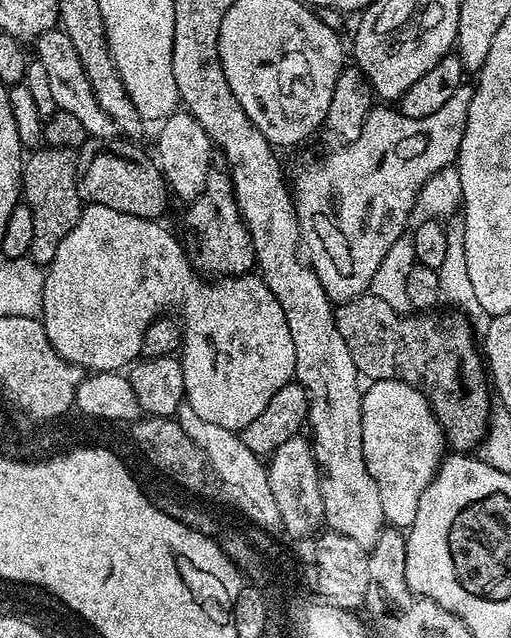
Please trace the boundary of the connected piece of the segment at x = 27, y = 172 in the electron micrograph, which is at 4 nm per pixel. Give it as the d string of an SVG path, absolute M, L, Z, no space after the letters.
M45 145L31 150L22 165L22 190L26 206L32 209L33 236L29 258L39 265L48 265L60 249L60 241L72 233L72 225L80 221L83 202L76 189L78 156L68 149Z

